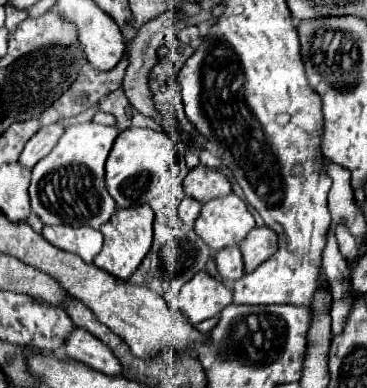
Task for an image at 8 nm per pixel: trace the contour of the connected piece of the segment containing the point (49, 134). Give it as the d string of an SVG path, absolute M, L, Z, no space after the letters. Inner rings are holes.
M54 123L54 125L48 125L48 127L42 127L24 147L18 163L24 167L24 169L32 169L42 157L46 157L50 153L50 149L58 143L60 135L64 133L64 127Z

